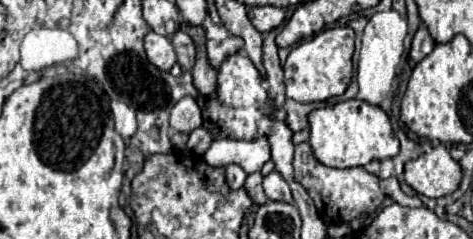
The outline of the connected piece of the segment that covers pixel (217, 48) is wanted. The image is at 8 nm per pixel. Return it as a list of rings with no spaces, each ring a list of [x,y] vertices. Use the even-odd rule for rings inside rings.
[[[229,36],[227,40],[221,40],[221,42],[207,40],[207,58],[209,58],[209,64],[217,70],[223,64],[223,60],[227,56],[235,54],[237,50],[241,50],[241,46],[243,46],[243,40],[239,40],[237,36]]]

